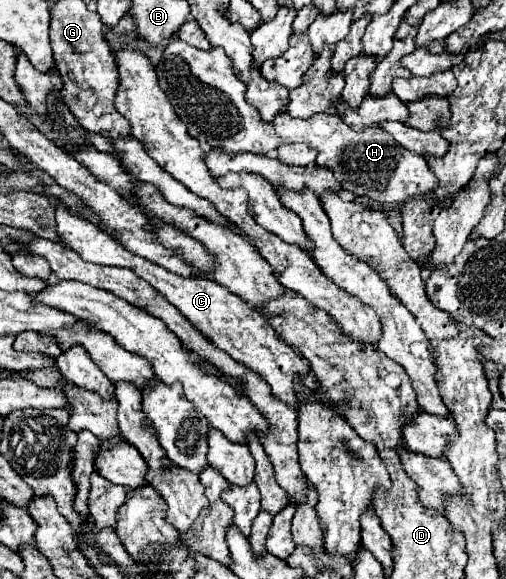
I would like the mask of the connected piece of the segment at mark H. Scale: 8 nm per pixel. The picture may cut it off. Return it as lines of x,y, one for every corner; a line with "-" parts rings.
172,40
156,66
156,74
174,112
186,124
188,134
200,142
204,152
220,148
228,154
254,152
268,156
276,146
304,142
318,150
318,166
332,168
342,188
356,196
394,204
426,196
438,188
438,180
428,168
428,162
398,146
380,126
356,132
346,126
338,114
326,112
314,114
308,120
290,118
282,112
274,122
262,122
258,110
244,100
246,86
236,78
232,62
222,48
212,46
210,50
198,50
182,40

